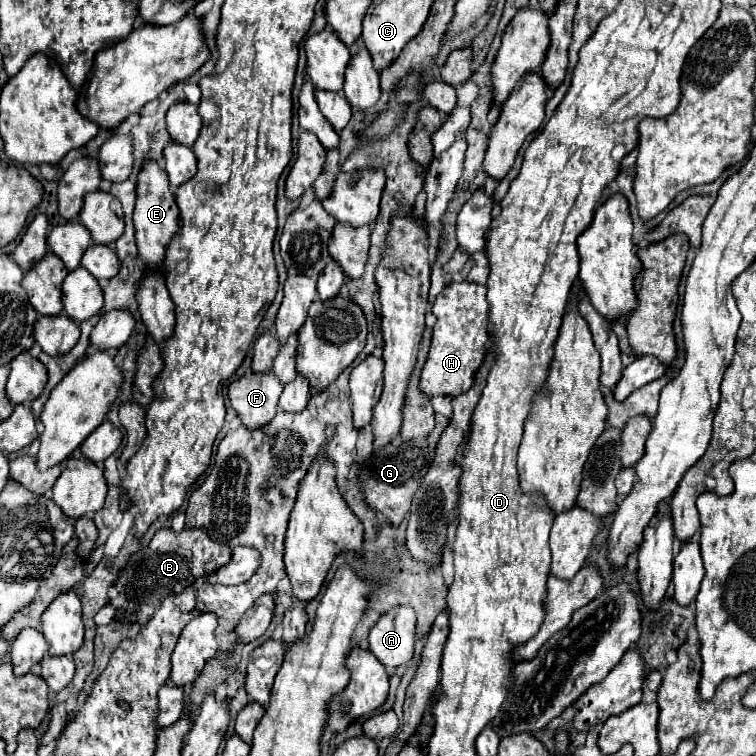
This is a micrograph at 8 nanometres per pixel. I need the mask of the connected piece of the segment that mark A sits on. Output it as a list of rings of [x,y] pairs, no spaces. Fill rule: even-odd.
[[[393,607],[369,631],[369,651],[385,665],[399,667],[413,659],[415,613],[411,607]]]

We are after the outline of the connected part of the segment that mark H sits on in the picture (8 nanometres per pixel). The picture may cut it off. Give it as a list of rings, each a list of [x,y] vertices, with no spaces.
[[[461,281],[451,283],[445,287],[445,291],[435,299],[433,303],[433,315],[437,317],[437,323],[433,327],[431,347],[427,361],[421,369],[421,393],[427,397],[447,395],[457,397],[465,393],[475,379],[475,373],[479,365],[483,363],[485,349],[489,343],[489,331],[487,331],[487,287]]]

